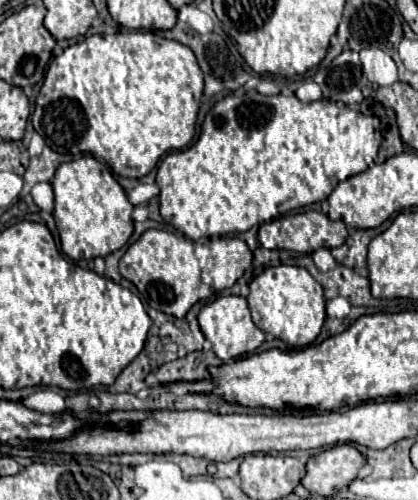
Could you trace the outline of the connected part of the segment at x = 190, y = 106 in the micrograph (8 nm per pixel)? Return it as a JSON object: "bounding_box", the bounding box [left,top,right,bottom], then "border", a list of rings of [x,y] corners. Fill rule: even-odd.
{"bounding_box":[32,31,202,177],"border":[[[130,31],[116,35],[90,35],[54,57],[42,89],[36,97],[32,125],[46,145],[56,153],[82,157],[90,153],[104,159],[122,177],[144,177],[170,149],[186,147],[194,137],[196,115],[202,99],[202,71],[190,47],[164,39],[152,31]]]}

